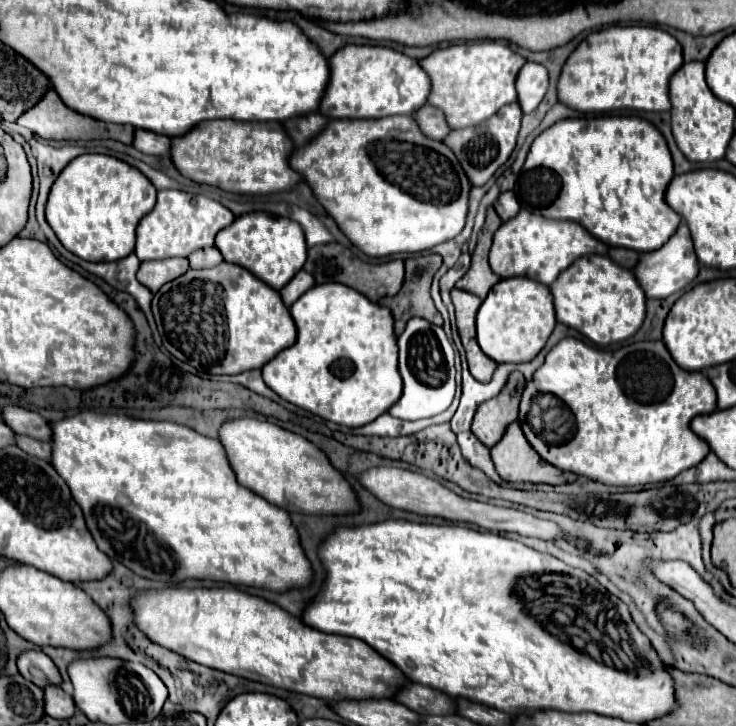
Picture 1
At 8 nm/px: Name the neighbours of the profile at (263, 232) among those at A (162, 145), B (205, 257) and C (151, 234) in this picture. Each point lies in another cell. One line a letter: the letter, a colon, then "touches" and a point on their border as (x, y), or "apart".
A: apart
B: touches (219, 251)
C: touches (223, 228)

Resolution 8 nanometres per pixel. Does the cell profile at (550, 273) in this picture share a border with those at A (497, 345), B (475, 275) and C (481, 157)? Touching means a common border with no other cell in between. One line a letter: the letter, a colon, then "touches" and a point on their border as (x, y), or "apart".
A: touches (528, 277)
B: touches (489, 251)
C: apart

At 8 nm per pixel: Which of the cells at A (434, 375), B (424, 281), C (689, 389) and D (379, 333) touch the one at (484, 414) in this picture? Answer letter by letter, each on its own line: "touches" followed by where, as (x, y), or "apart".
A: apart
B: apart
C: touches (518, 401)
D: apart

